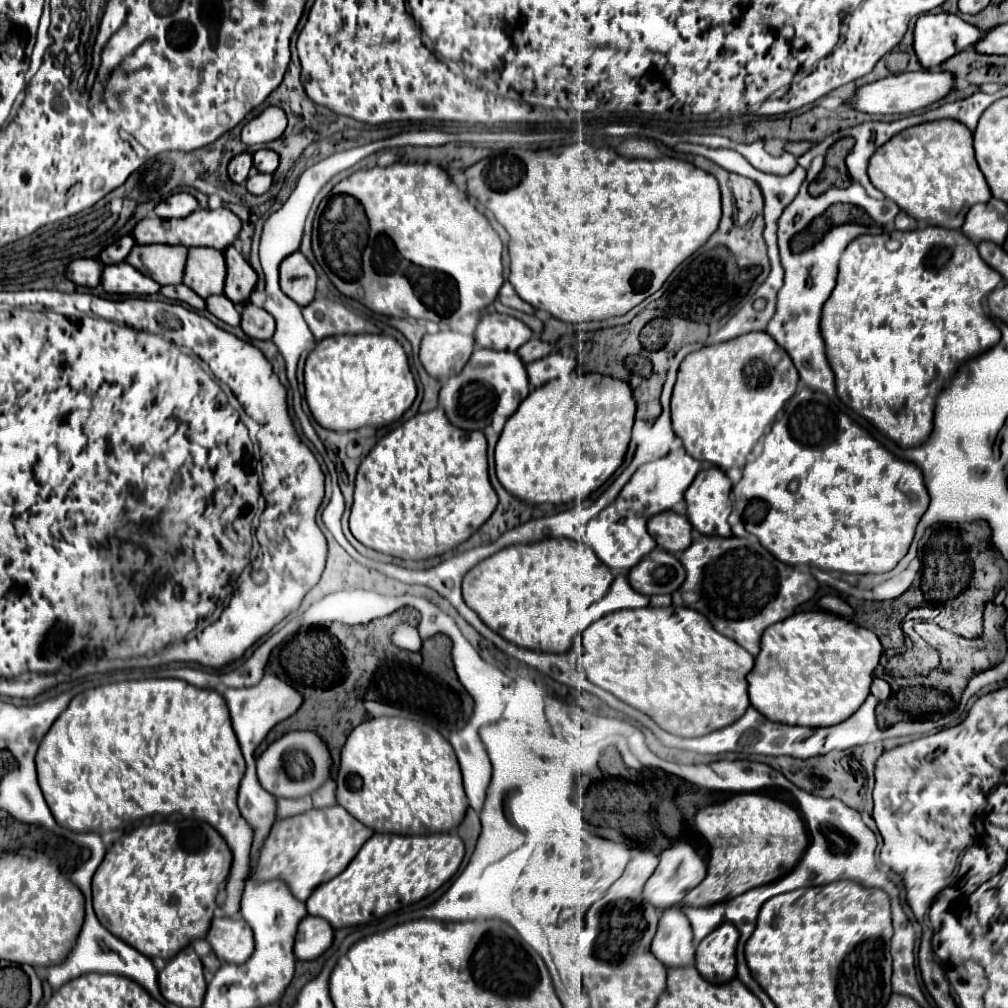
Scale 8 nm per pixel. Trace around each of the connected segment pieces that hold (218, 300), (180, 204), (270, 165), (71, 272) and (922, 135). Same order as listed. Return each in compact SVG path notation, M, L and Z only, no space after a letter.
M224 295L206 299L206 309L208 309L214 317L222 319L224 323L228 323L228 325L232 325L232 327L238 327L240 321L242 321L238 307L236 307L232 301L228 301Z
M176 193L172 197L168 197L166 201L158 203L154 213L160 219L178 219L178 217L188 217L190 213L194 213L198 209L198 201L188 195L188 193Z
M260 149L252 157L254 157L254 167L260 173L274 173L278 167L278 153L274 153L270 149Z
M76 259L68 265L68 279L72 279L76 285L84 287L98 287L102 283L102 263L96 259Z
M938 119L904 129L870 157L868 175L884 197L892 199L920 225L960 229L970 207L992 197L986 177L974 159L972 131L956 119Z

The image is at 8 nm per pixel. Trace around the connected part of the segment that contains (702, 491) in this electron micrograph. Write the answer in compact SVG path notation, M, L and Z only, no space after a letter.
M710 467L696 475L686 491L688 521L696 531L702 535L732 535L726 521L732 509L730 489L732 483L726 471L718 467Z

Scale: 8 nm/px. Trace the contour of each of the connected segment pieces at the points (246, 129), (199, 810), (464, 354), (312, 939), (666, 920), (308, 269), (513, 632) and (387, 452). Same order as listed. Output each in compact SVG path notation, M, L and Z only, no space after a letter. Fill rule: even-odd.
M266 107L258 117L248 121L242 127L242 143L244 145L266 145L270 141L276 141L286 129L286 117L282 109Z
M142 679L100 685L76 695L68 709L54 721L36 753L38 783L56 823L70 831L112 831L124 829L130 821L148 815L182 813L212 825L232 851L232 867L225 883L226 897L220 907L232 917L240 911L244 881L250 871L250 847L254 829L236 807L236 793L244 775L234 729L230 725L224 697L212 689L198 689L182 679ZM124 761L126 771L120 771Z
M440 331L436 335L424 335L420 345L420 361L432 377L446 379L460 373L472 351L472 335L458 331Z
M306 915L298 925L294 953L302 961L312 961L332 945L332 939L334 929L328 925L328 921L324 921L322 917Z
M672 905L662 913L656 937L652 941L652 953L666 967L694 963L692 927L688 917L682 913L680 905Z
M300 253L288 255L280 265L280 287L298 305L308 305L316 293L316 271Z
M544 539L544 541L538 541L538 543L530 543L530 545L510 545L506 547L504 551L498 551L496 555L480 561L476 567L472 567L466 575L464 575L464 581L462 581L462 595L464 595L464 601L466 605L470 605L474 609L474 613L492 629L496 631L498 635L502 635L504 639L508 639L510 643L518 645L518 647L524 647L524 649L532 649L532 651L546 651L546 653L566 653L570 651L572 647L572 639L558 639L560 635L568 637L570 633L564 633L564 629L568 629L568 625L572 623L572 613L582 613L586 611L592 603L600 601L600 597L604 597L612 585L614 577L610 573L610 569L596 557L596 553L592 555L592 549L584 543L578 543L578 541L572 541L572 539Z
M438 405L384 435L362 459L350 531L374 551L418 561L464 543L492 515L496 505L498 497L488 479L484 433L456 429Z

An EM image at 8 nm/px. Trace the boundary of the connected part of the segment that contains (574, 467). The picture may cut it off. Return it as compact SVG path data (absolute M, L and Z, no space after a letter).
M600 373L574 375L568 381L554 379L536 387L518 411L506 421L496 443L496 475L506 491L528 503L581 502L602 487L622 465L630 443L636 401L626 381Z

